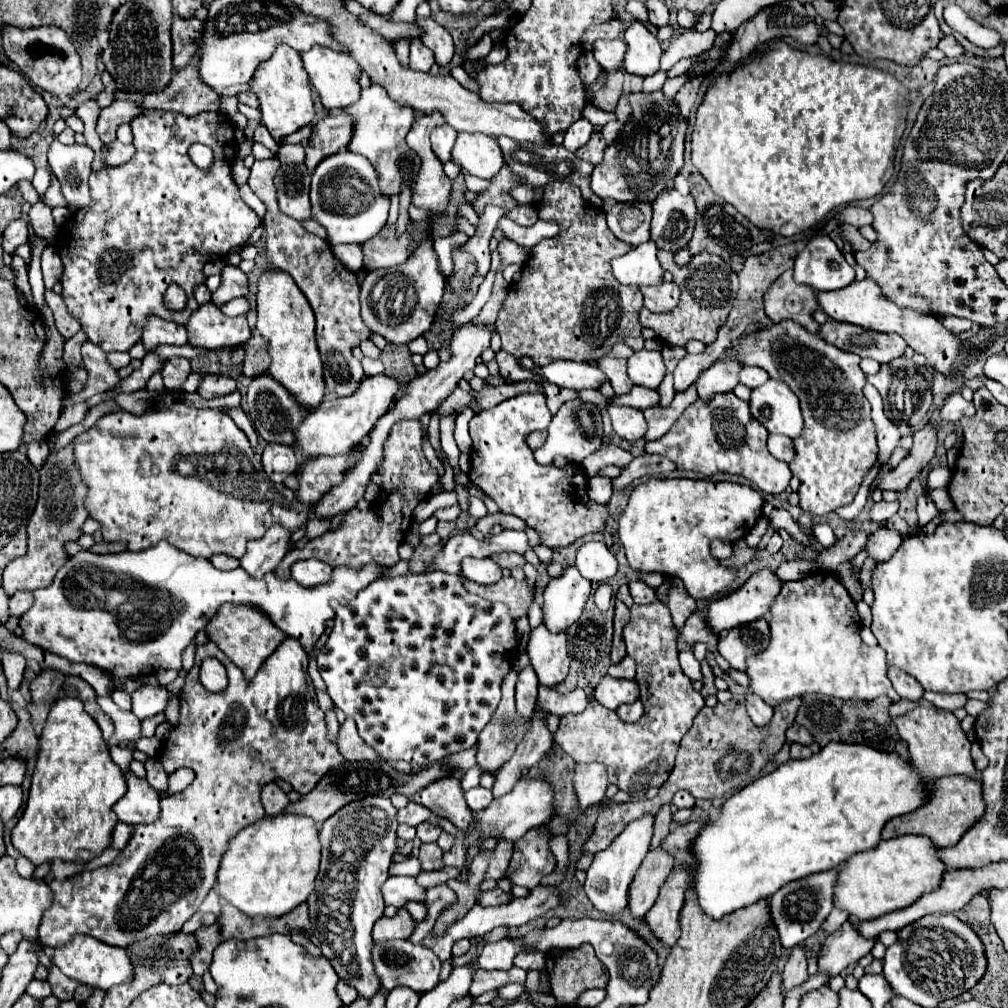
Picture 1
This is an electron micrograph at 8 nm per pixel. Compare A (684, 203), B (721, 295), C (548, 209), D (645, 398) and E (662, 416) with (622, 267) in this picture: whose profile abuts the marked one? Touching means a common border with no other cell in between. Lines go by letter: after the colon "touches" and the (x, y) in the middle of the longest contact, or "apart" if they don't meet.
A: touches (655, 243)
B: touches (659, 261)
C: touches (613, 273)
D: apart
E: apart

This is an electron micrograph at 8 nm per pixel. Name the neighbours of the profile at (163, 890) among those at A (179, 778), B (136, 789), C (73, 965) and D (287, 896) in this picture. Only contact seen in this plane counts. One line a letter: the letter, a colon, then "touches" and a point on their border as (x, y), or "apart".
A: touches (186, 786)
B: touches (154, 820)
C: touches (93, 938)
D: touches (227, 846)

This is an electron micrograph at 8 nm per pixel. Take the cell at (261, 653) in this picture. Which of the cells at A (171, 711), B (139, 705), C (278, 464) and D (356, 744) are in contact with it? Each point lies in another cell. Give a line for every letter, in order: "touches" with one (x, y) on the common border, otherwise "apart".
A: apart
B: apart
C: apart
D: apart

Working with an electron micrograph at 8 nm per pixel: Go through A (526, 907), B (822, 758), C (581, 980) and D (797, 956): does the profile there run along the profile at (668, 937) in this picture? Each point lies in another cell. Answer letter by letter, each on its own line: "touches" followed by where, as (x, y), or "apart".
A: apart
B: touches (688, 876)
C: apart
D: apart

